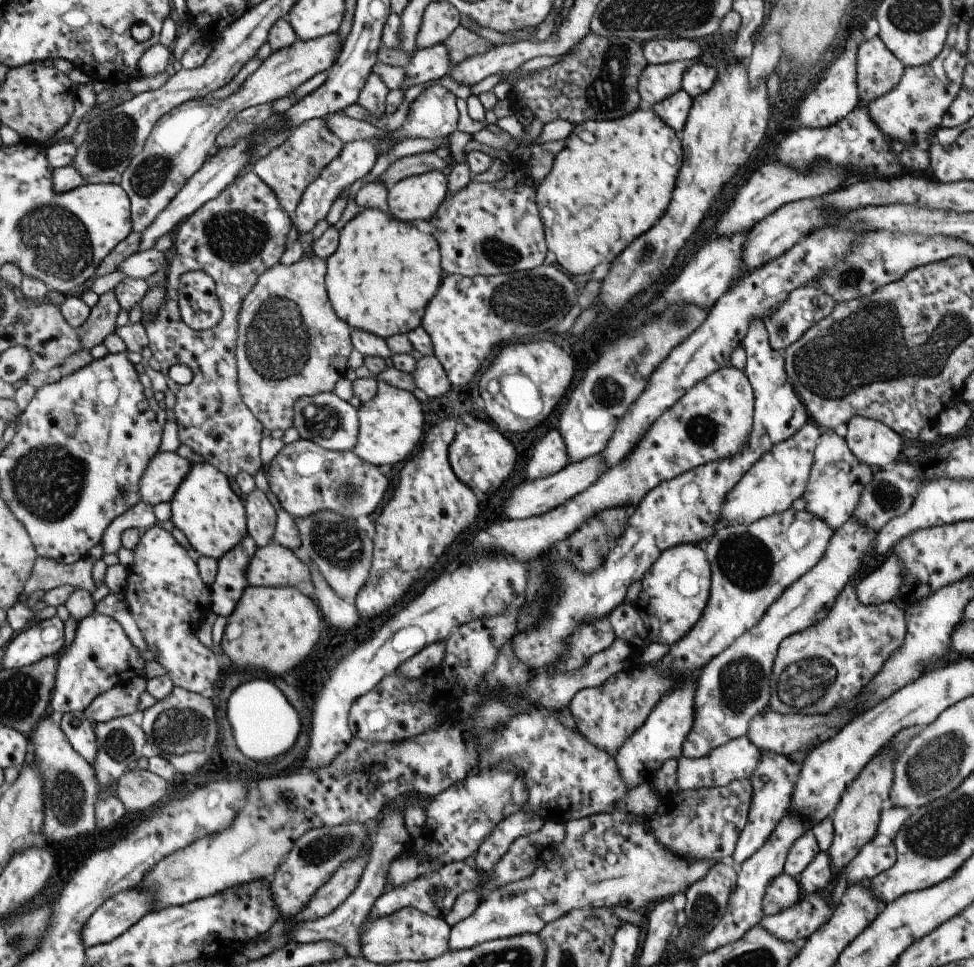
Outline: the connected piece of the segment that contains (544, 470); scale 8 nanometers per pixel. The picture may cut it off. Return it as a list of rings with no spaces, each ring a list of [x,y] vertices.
[[[552,429],[535,444],[527,464],[527,480],[534,481],[560,471],[569,462],[563,437]]]

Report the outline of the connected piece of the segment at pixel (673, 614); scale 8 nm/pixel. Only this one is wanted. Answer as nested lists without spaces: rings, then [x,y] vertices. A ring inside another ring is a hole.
[[[681,543],[665,549],[656,561],[643,573],[640,578],[642,590],[631,605],[639,615],[646,628],[650,642],[671,646],[677,642],[699,620],[705,608],[710,591],[710,566],[704,549],[699,544]]]

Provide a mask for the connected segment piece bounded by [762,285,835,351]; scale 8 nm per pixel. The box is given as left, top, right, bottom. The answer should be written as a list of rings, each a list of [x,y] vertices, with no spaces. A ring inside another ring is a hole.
[[[803,285],[792,290],[785,302],[762,320],[769,346],[774,351],[788,347],[810,326],[826,317],[834,303],[820,288]]]

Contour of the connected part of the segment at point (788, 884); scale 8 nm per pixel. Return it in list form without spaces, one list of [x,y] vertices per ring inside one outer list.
[[[783,872],[773,877],[765,887],[761,899],[762,918],[788,909],[799,900],[798,882]]]

